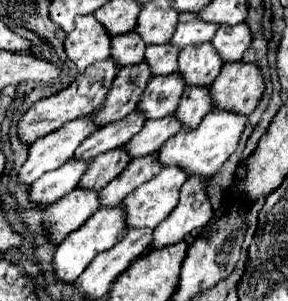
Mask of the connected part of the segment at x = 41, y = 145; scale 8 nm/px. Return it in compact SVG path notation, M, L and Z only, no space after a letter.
M79 117L77 121L63 125L63 129L41 137L29 147L29 157L19 171L19 181L23 185L33 185L43 173L59 169L59 165L73 157L81 141L95 131L95 125L91 125L87 117Z

